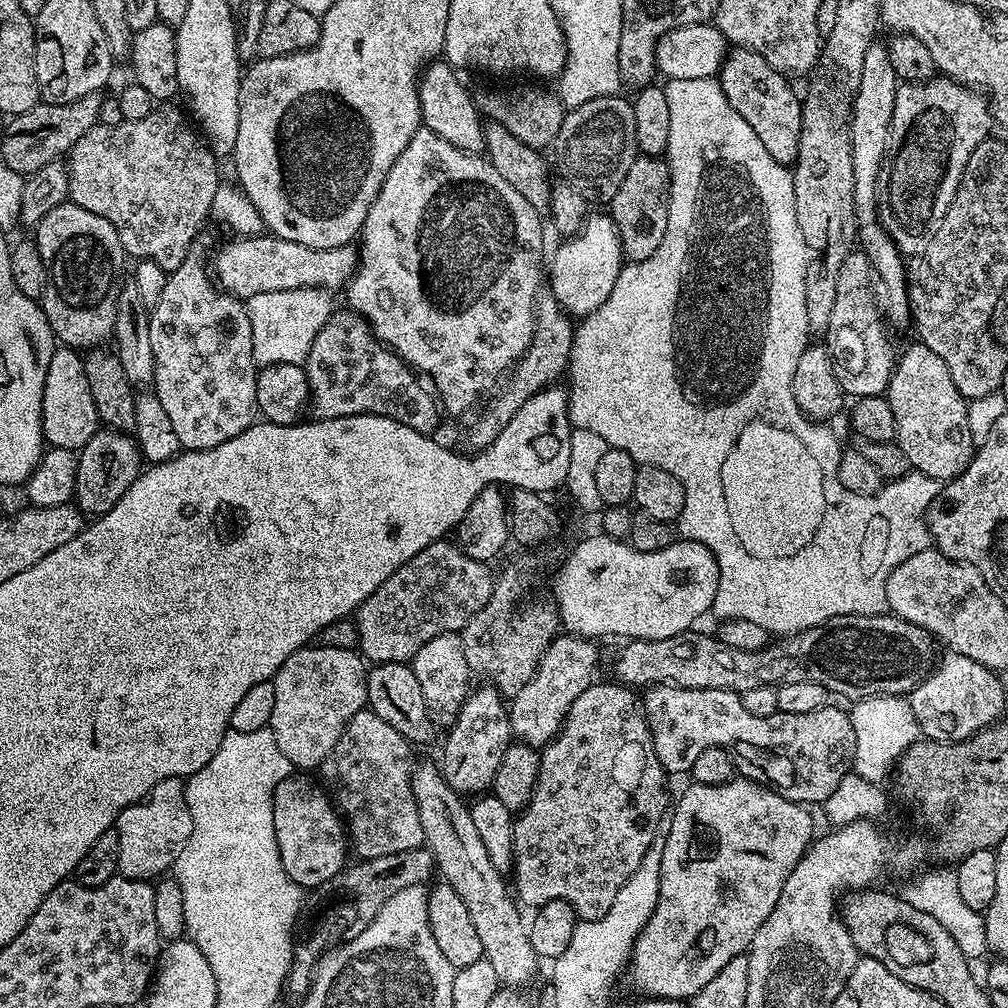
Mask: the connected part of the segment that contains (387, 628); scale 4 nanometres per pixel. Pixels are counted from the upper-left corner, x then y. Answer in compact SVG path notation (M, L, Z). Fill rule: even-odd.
M448 540L436 541L419 551L409 562L404 563L386 578L386 581L360 606L354 614L354 623L359 631L358 648L361 655L373 665L391 661L411 663L418 650L431 638L446 633L460 633L474 614L489 601L494 586L494 576L485 561L470 558Z

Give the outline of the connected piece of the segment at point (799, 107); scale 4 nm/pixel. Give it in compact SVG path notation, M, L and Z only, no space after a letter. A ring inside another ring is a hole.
M736 46L724 57L724 65L720 68L718 79L722 86L722 94L726 94L726 102L730 102L730 106L734 106L734 110L738 110L738 114L742 114L746 122L750 122L750 130L758 134L758 139L761 140L762 146L766 146L770 158L774 158L785 166L793 165L798 152L798 142L801 140L803 101L799 94L797 96L793 88L788 85L791 84L789 77L774 70L774 66L770 66L770 62L762 58L762 54L749 48Z

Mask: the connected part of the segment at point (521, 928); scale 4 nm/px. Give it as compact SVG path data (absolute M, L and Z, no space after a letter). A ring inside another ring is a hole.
M424 760L412 769L412 789L414 790L414 802L418 806L418 818L422 822L422 834L424 844L429 852L436 857L436 872L441 876L443 883L448 884L466 902L466 910L470 910L470 922L474 922L474 931L482 942L484 951L483 959L494 966L494 974L498 974L501 985L524 986L532 980L536 972L538 957L534 954L534 946L530 946L528 937L528 924L520 917L521 909L514 899L513 893L504 885L505 877L490 862L490 854L486 854L486 846L482 837L478 835L478 829L474 826L474 818L468 813L469 805L461 793L455 792L444 780L444 773L439 767L436 768L430 761Z

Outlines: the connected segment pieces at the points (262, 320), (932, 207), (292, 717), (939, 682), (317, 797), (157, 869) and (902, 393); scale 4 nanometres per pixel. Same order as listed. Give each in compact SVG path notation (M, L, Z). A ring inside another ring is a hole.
M299 288L250 297L246 307L252 331L252 357L257 365L303 365L310 354L310 346L314 346L314 338L318 338L318 330L322 330L334 311L328 296L331 295L322 288Z
M947 78L904 82L897 87L886 155L888 189L885 187L882 192L878 223L896 243L900 253L915 254L931 238L932 231L940 225L940 219L958 190L958 182L966 170L966 162L970 162L970 154L974 154L983 140L989 139L991 128L994 128L993 116L989 111L989 99L983 91Z
M305 646L290 654L286 662L282 662L282 666L271 679L274 686L274 710L270 727L278 750L286 754L286 758L293 766L300 770L319 769L330 754L330 750L334 750L338 738L342 738L342 730L346 730L350 718L365 711L368 702L368 674L369 669L365 661L350 648L334 650Z
M951 650L945 651L945 656L939 657L938 663L928 675L912 689L907 702L914 710L914 718L918 722L921 733L930 740L942 740L957 744L969 740L988 725L997 723L1004 712L1004 688L1000 685L1001 677L991 672L986 666L974 662L974 658L966 658Z
M293 774L278 782L272 799L274 834L288 877L301 889L315 890L344 871L349 863L350 841L346 825L327 791L315 788L304 776L307 775Z
M179 776L158 782L137 804L132 804L116 819L119 875L127 880L155 881L173 867L186 842L190 842L192 815L184 793L185 781Z
M913 342L895 361L886 393L896 423L895 443L906 454L909 465L923 476L941 482L961 476L974 455L968 421L968 401L958 394L946 362L930 346Z

